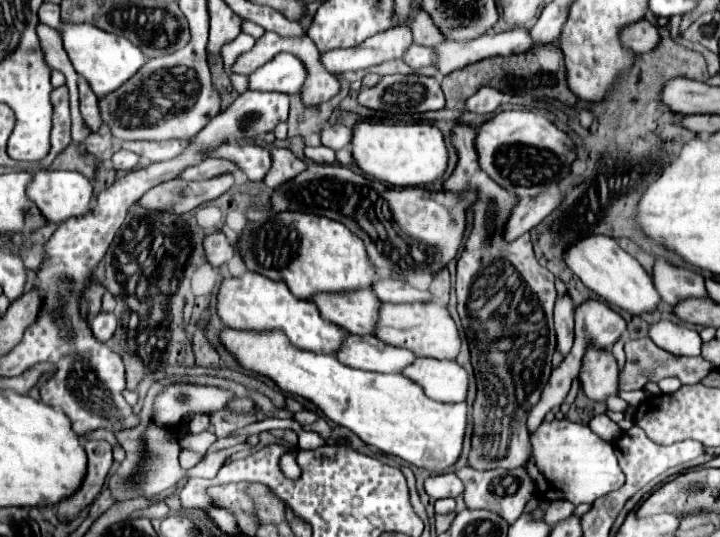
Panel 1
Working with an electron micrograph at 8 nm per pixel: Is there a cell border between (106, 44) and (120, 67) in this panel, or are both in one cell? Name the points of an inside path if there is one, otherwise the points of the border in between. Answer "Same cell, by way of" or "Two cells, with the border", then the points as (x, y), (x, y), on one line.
Same cell, by way of (112, 56)

